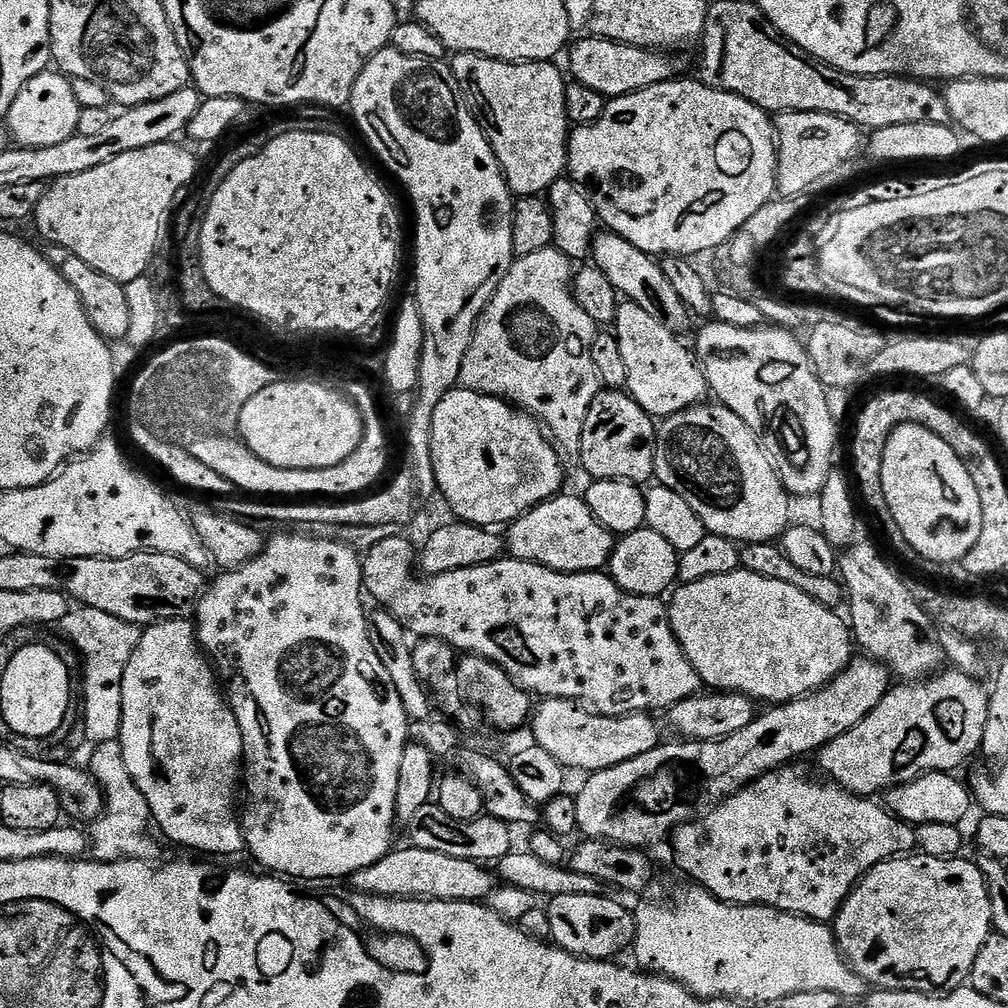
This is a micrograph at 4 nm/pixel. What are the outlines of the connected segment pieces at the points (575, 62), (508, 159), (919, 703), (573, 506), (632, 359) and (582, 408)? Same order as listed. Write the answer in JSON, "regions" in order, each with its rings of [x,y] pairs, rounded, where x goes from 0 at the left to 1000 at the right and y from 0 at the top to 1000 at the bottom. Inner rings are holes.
{"regions":[[[[584,35],[584,40],[575,40],[567,48],[567,75],[570,82],[592,90],[600,97],[620,95],[633,89],[641,89],[650,83],[672,78],[673,71],[667,68],[666,55],[655,50],[635,48],[633,45],[615,44],[613,41],[595,39]]],[[[453,52],[447,57],[446,66],[456,82],[456,92],[468,109],[476,126],[484,134],[496,167],[504,178],[504,188],[509,195],[535,194],[543,191],[550,180],[561,174],[563,165],[563,137],[565,122],[562,107],[562,75],[548,62],[509,62],[488,60],[469,52]]],[[[937,665],[932,669],[926,670],[924,673],[914,674],[912,677],[893,677],[890,678],[893,679],[890,683],[889,680],[882,682],[880,688],[875,692],[875,696],[871,696],[871,700],[867,700],[867,704],[863,708],[859,708],[859,712],[855,712],[855,716],[851,716],[846,722],[839,724],[839,728],[831,728],[831,732],[827,732],[813,743],[812,753],[813,753],[814,764],[818,766],[816,769],[824,772],[833,781],[840,782],[842,786],[850,790],[865,792],[870,789],[868,786],[873,786],[873,788],[880,787],[881,783],[890,782],[892,778],[901,778],[919,766],[947,767],[949,765],[947,762],[954,761],[964,749],[969,749],[972,746],[974,728],[978,728],[981,684],[979,682],[975,683],[971,679],[972,677],[971,674],[959,671],[957,667]]],[[[557,490],[538,498],[503,525],[502,544],[511,555],[529,556],[552,567],[593,567],[604,563],[612,533],[608,532],[574,491]]],[[[626,300],[616,301],[609,330],[616,343],[617,356],[621,359],[621,388],[644,413],[668,413],[695,400],[703,392],[702,377],[698,374],[698,367],[688,346],[684,342],[682,345],[675,338],[678,336],[666,329],[658,317],[649,315],[649,312],[641,312],[637,304]]],[[[550,244],[534,248],[534,252],[522,252],[509,257],[502,276],[498,276],[490,296],[472,320],[472,330],[466,339],[466,347],[462,347],[462,355],[458,359],[456,381],[483,393],[495,393],[497,397],[503,397],[513,405],[525,409],[536,418],[546,430],[547,436],[561,449],[563,447],[571,450],[575,446],[581,411],[585,411],[585,399],[589,399],[591,392],[596,389],[597,380],[586,354],[586,344],[593,332],[593,322],[569,296],[568,273],[568,259],[559,254]],[[504,315],[506,327],[510,327],[506,331],[512,331],[506,335],[502,327]],[[526,317],[536,317],[540,323],[536,323],[536,327],[528,327]]]]}

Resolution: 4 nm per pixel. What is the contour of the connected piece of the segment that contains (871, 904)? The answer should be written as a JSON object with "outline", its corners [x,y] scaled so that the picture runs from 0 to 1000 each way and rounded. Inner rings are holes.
{"outline":[[[898,847],[890,849],[871,859],[867,859],[853,876],[846,881],[845,886],[839,891],[839,895],[831,903],[827,914],[829,935],[837,951],[866,981],[879,984],[915,984],[918,986],[936,986],[945,984],[947,980],[955,980],[961,975],[966,962],[966,950],[970,950],[970,942],[974,942],[974,935],[978,935],[980,929],[985,928],[983,913],[982,883],[979,881],[979,873],[975,870],[971,856],[956,853],[957,851],[945,851],[943,853],[927,853],[924,849],[916,847]]]}

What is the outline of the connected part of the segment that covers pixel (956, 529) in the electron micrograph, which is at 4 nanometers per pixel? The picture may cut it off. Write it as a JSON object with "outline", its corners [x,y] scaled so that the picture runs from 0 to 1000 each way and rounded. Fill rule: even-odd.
{"outline":[[[898,419],[883,430],[875,454],[875,486],[881,503],[880,511],[885,512],[898,538],[917,556],[926,556],[929,560],[955,557],[970,538],[970,530],[974,530],[974,498],[970,494],[966,474],[962,474],[947,446],[919,423]]]}

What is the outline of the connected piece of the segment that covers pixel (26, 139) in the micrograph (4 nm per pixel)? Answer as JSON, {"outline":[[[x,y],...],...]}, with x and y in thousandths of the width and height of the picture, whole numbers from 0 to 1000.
{"outline":[[[45,69],[30,77],[30,81],[22,85],[18,97],[14,97],[6,120],[9,136],[22,147],[41,147],[65,141],[65,137],[76,132],[79,109],[77,97],[73,97],[71,79],[59,69]]]}

